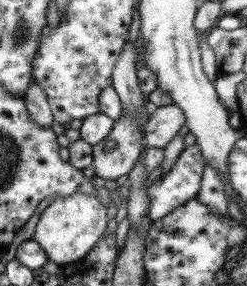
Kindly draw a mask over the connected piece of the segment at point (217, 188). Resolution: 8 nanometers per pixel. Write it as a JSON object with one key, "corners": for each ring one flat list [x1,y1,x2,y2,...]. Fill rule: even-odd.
{"corners":[[208,162,204,164,200,189,198,189,195,197,198,198,200,203,210,208,208,212,216,212,220,216,228,216,226,196,224,196,224,188,222,188,222,178,220,178,218,170,212,168]]}

